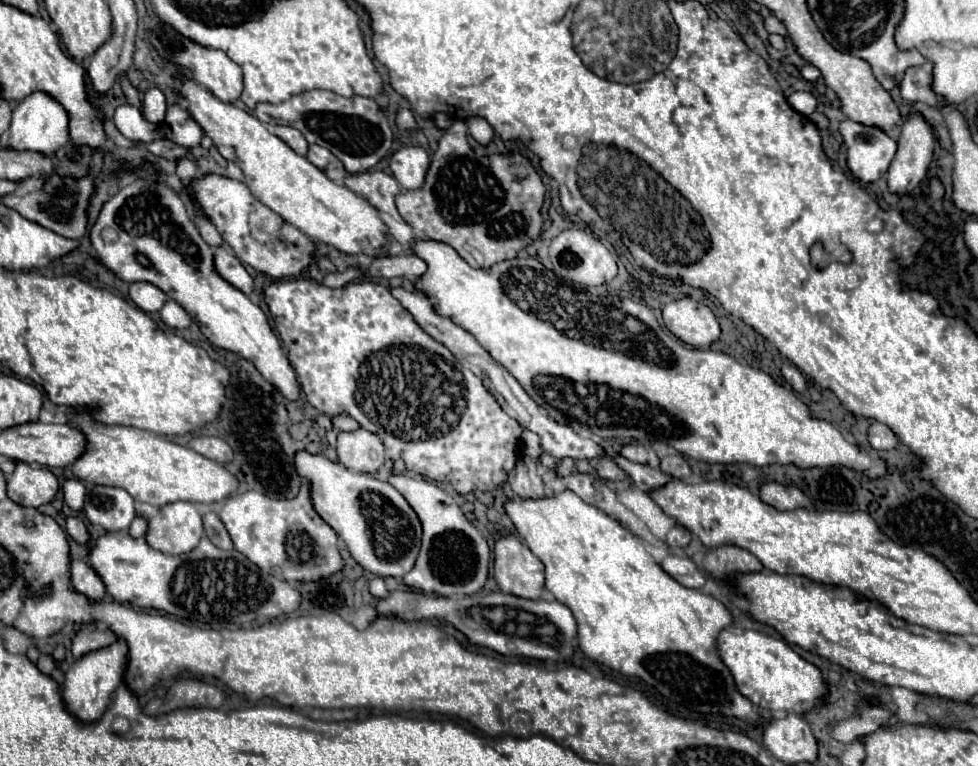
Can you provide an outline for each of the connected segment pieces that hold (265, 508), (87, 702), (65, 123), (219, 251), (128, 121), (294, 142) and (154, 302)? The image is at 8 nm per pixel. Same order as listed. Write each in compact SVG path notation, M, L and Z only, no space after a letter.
M307 484L291 500L275 500L259 492L233 494L219 512L235 548L261 570L285 582L319 582L343 570L335 530L313 510Z
M117 640L115 644L111 644L107 648L101 648L97 652L89 652L81 660L77 660L67 670L65 682L63 682L63 688L61 688L61 696L63 696L67 712L73 714L79 722L97 722L105 714L113 692L123 682L125 656L127 656L125 642Z
M31 92L13 108L11 128L9 128L9 148L13 150L35 150L43 154L53 154L55 150L69 146L69 114L67 110L45 92Z
M229 246L215 248L215 266L217 266L217 272L229 284L237 286L237 290L241 290L243 294L251 294L253 292L253 278L251 278L251 274L237 260L237 256L233 254L233 250Z
M131 104L117 106L113 122L115 122L117 130L133 142L153 142L153 140L165 138L163 128L157 126L157 124L151 124L149 120L145 120L141 110L131 106Z
M275 126L273 128L273 134L279 136L285 144L289 144L297 154L301 154L301 156L307 154L307 140L303 138L303 134L297 128L291 128L291 126Z
M135 282L129 286L129 298L145 312L157 312L167 302L167 296L149 282Z

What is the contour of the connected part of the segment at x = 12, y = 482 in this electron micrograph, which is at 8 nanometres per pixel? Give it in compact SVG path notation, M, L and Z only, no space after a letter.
M19 462L7 482L7 496L25 508L39 508L55 498L59 490L57 478L45 468L31 468Z

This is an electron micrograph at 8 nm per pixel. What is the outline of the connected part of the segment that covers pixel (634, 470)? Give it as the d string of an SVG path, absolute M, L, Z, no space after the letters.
M621 454L611 456L611 460L613 460L621 470L625 470L627 476L635 482L635 486L637 486L639 490L643 490L643 492L649 492L649 490L653 490L653 488L657 488L657 486L663 486L663 484L669 480L669 476L663 474L661 470L653 470L653 468L649 468L649 466L641 466L641 464L629 462L629 460L623 458Z

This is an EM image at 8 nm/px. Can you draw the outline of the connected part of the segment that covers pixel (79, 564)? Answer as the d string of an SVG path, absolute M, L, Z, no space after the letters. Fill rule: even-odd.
M73 560L71 562L71 582L73 588L87 598L93 600L103 600L105 598L105 584L99 578L99 574L83 560Z

